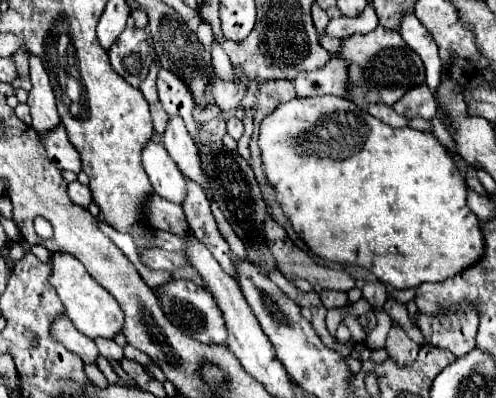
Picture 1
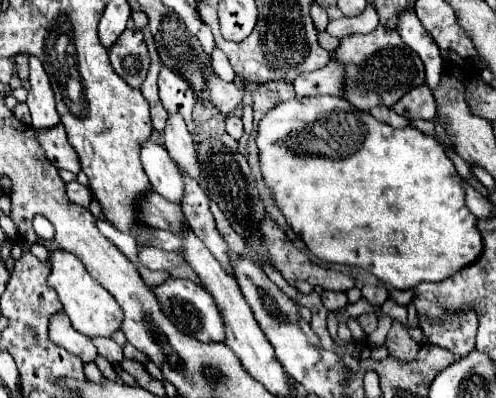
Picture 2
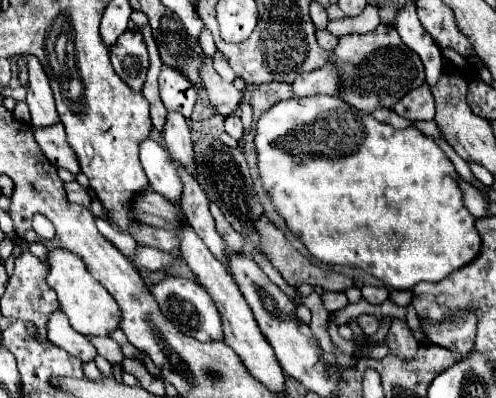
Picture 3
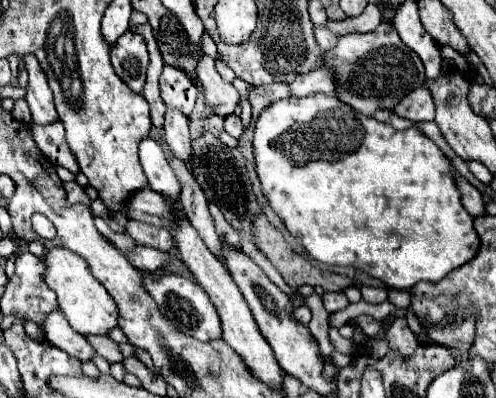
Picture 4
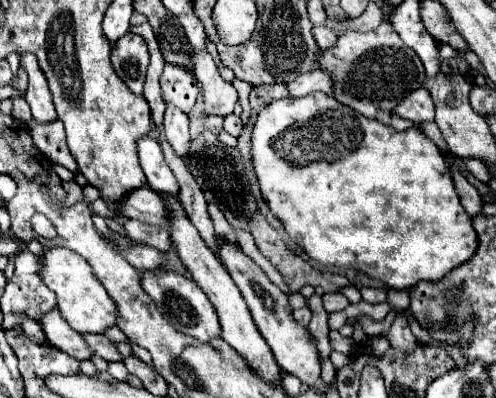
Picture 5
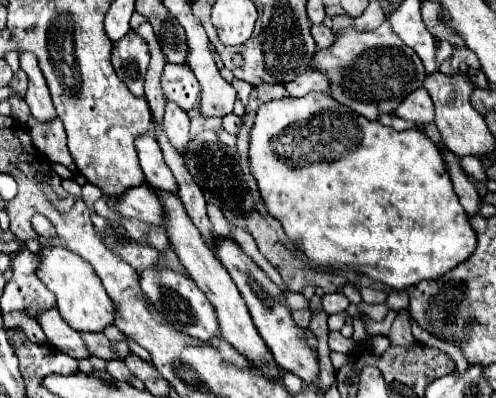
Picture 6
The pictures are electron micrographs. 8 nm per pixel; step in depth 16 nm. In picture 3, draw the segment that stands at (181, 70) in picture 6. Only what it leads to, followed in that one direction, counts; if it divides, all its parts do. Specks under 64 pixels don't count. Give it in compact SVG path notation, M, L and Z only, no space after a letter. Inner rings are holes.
M162 66L158 86L160 86L162 104L166 106L166 110L180 112L188 120L188 126L192 128L190 114L192 114L192 108L194 108L198 96L196 96L196 90L192 88L192 84L188 82L188 78L184 78L184 74L176 72L174 68Z

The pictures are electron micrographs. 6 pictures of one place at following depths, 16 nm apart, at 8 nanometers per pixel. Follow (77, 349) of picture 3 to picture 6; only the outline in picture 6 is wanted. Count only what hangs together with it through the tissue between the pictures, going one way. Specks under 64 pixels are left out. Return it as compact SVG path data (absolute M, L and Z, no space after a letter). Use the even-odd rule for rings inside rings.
M56 308L44 312L44 316L40 316L38 324L42 326L48 342L56 348L60 348L62 352L66 352L72 358L90 358L90 350L84 344L84 340L80 338L80 332L72 330L64 318L60 316L60 312Z

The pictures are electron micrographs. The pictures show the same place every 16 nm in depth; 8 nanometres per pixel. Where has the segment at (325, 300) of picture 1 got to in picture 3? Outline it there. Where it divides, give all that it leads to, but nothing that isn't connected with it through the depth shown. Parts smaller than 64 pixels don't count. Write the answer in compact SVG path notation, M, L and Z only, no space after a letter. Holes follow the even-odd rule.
M324 292L322 302L328 312L336 312L336 310L342 310L348 306L348 298L344 292Z

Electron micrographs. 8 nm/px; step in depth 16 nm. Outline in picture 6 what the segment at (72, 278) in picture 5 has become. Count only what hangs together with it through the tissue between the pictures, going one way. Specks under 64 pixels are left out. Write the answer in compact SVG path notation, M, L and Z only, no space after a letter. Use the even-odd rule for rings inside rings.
M44 248L40 254L40 280L48 290L56 294L58 310L64 320L78 332L104 332L106 326L114 324L116 306L106 294L102 282L92 272L92 266L82 260L78 254L72 254L66 248Z

